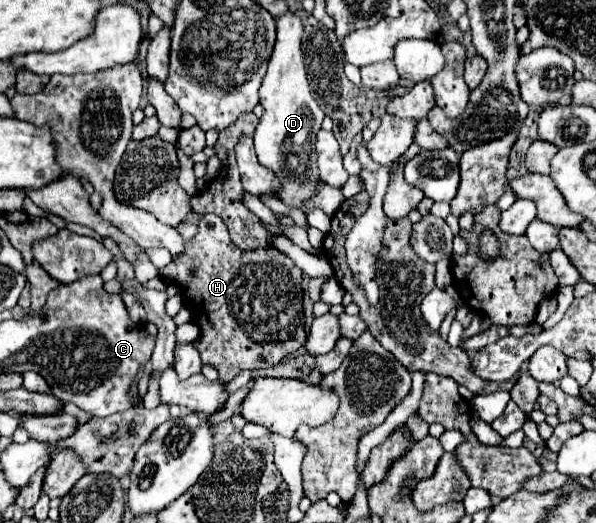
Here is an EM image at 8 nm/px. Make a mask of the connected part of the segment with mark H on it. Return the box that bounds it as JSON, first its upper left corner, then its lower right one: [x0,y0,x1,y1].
[158,214,304,382]

